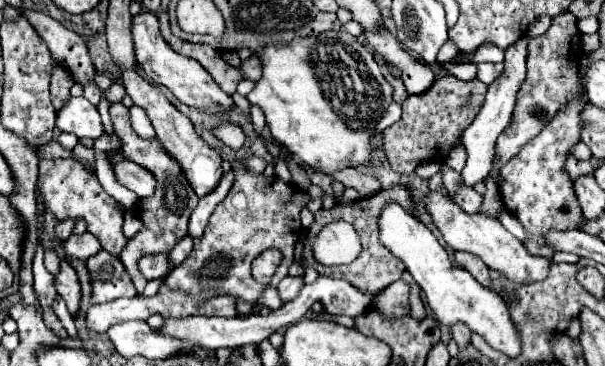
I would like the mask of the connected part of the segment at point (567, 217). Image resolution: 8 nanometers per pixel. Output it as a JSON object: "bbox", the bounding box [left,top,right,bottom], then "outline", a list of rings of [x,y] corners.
{"bbox":[500,99,588,257],"outline":[[[580,99],[580,103],[572,103],[568,111],[560,111],[544,131],[530,139],[516,157],[512,157],[504,167],[502,167],[502,177],[504,183],[500,187],[500,195],[508,211],[512,211],[526,231],[532,235],[524,245],[528,245],[528,251],[542,255],[542,257],[552,257],[552,247],[544,245],[542,233],[548,229],[576,229],[582,221],[584,215],[580,211],[578,199],[572,189],[572,179],[564,173],[564,159],[570,153],[570,145],[574,145],[580,139],[580,107],[588,99]]]}

